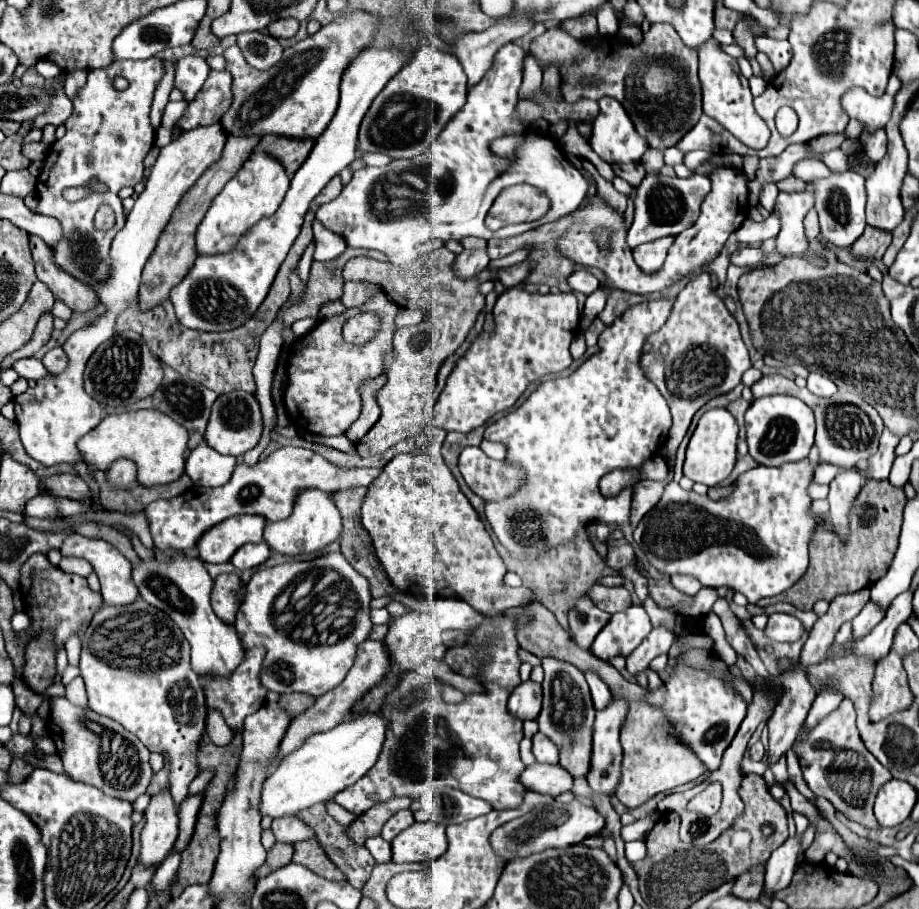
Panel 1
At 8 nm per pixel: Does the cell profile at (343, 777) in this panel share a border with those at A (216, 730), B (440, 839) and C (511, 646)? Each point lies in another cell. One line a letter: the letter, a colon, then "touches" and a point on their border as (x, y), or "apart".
A: apart
B: apart
C: touches (377, 756)

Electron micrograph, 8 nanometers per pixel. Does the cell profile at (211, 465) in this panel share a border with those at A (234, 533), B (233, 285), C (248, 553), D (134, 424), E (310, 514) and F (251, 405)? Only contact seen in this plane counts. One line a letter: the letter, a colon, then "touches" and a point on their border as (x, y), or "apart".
A: apart
B: apart
C: apart
D: touches (185, 461)
E: apart
F: touches (218, 451)

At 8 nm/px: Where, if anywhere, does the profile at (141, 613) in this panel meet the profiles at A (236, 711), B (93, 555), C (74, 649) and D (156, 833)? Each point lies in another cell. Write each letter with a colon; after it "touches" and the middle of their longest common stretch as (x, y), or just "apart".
A: touches (205, 697)
B: touches (122, 605)
C: touches (80, 652)
D: touches (172, 799)

